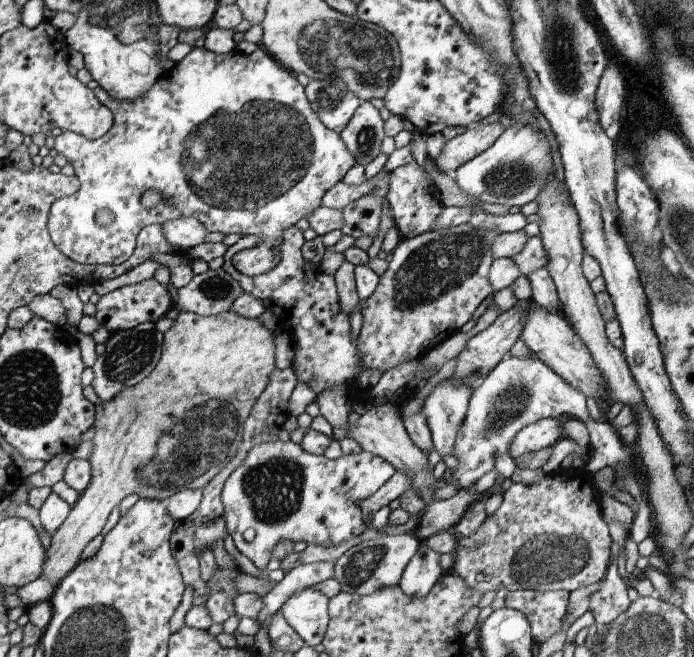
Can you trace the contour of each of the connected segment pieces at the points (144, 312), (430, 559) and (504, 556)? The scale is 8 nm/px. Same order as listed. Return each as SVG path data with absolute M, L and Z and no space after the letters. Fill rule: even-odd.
M152 278L102 295L95 305L97 308L96 320L110 333L114 333L115 331L133 329L142 323L156 323L157 320L165 317L166 312L172 308L172 298L168 294L168 288Z
M423 541L421 548L410 560L401 576L400 588L408 596L424 598L433 590L437 582L440 582L442 567L440 566L440 554L430 550Z
M569 468L564 472L546 474L538 484L513 483L503 493L503 501L497 512L490 514L468 538L459 537L454 553L452 572L462 576L468 586L486 592L498 592L502 588L514 590L558 590L572 592L577 588L601 582L611 572L608 570L612 558L612 538L600 512L600 492L594 486L593 470Z

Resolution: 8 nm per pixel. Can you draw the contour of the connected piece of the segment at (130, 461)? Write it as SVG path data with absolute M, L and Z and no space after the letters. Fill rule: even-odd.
M232 310L207 317L188 311L180 312L171 328L163 334L161 357L156 363L154 370L142 382L124 388L110 403L102 401L98 405L98 424L94 424L96 432L94 438L91 440L92 444L94 444L94 451L89 458L92 466L92 480L88 488L81 493L78 500L72 505L72 510L66 517L66 520L52 534L50 550L46 552L46 566L42 566L42 575L40 578L46 576L54 584L54 588L56 588L59 581L68 576L69 572L72 572L77 567L77 564L81 562L81 554L86 545L92 542L96 536L102 535L104 525L108 523L114 508L119 506L128 493L138 494L139 498L158 498L158 500L166 501L175 491L184 490L184 488L203 489L224 466L228 466L232 462L232 459L236 456L238 446L244 444L244 431L242 428L246 424L246 419L250 416L250 412L254 408L254 404L256 404L260 394L266 390L266 386L270 382L270 376L272 376L274 368L276 368L276 345L274 340L274 332L268 330L258 318L246 318Z

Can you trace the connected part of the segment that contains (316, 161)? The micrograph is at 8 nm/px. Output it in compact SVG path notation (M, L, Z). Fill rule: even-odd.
M192 47L175 68L164 72L162 80L158 80L146 94L142 94L136 100L118 100L110 96L102 87L93 90L99 101L106 105L113 113L114 126L102 138L90 140L74 131L64 131L55 138L55 149L64 154L67 162L75 168L75 175L81 181L81 187L74 194L60 198L53 204L49 213L49 233L53 243L73 261L84 265L120 265L133 255L137 244L139 232L145 226L154 223L168 222L180 217L197 217L202 224L209 229L209 232L224 232L224 234L256 234L266 240L278 240L282 232L290 226L294 226L298 220L308 218L312 212L320 207L322 197L332 186L343 180L344 175L357 163L357 158L342 140L340 134L332 132L322 124L321 117L313 108L312 102L304 94L304 86L296 79L296 74L284 68L273 56L268 56L261 48L251 54L244 54L238 49L226 54L216 54L204 47ZM146 190L156 190L164 202L156 204L154 208L146 208L142 204L142 194ZM110 210L114 220L106 226L98 224L94 218L96 214Z

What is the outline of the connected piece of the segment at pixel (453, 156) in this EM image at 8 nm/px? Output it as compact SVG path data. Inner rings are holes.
M500 122L479 124L467 129L465 133L452 138L442 148L442 154L435 160L436 168L447 175L455 175L459 166L472 160L487 148L490 148L504 132Z

